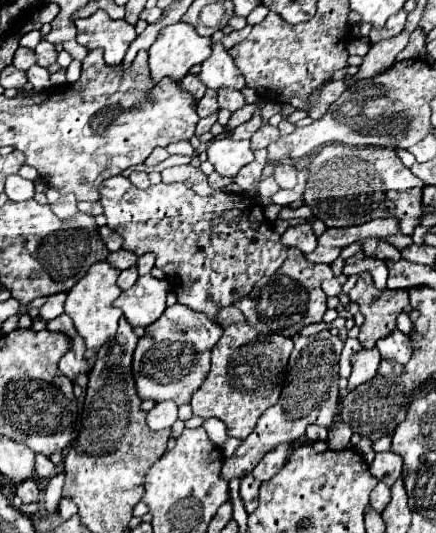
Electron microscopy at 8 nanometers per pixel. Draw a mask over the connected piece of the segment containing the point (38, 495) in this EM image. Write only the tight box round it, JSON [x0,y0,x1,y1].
[16,480,42,504]

